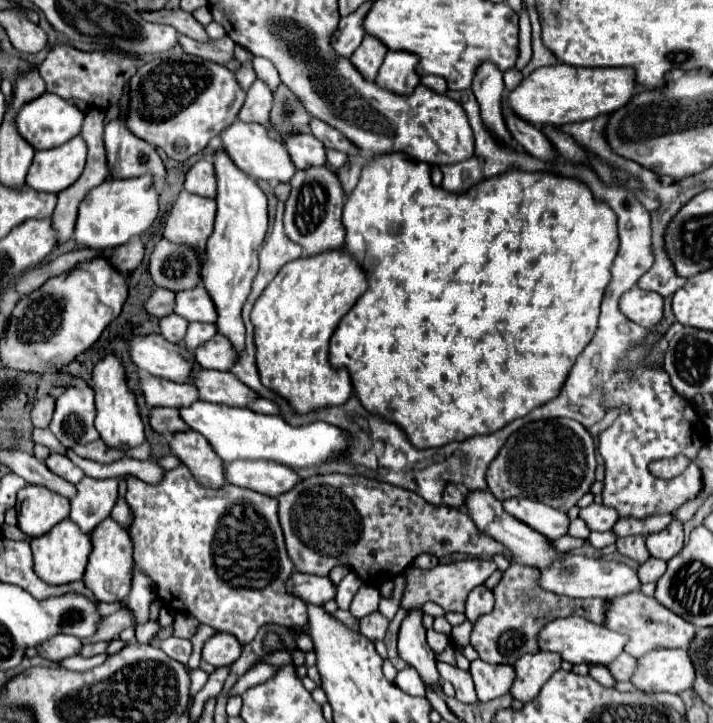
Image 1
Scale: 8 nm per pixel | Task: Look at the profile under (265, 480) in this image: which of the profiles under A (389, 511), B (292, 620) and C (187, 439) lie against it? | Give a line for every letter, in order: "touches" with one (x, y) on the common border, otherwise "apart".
A: touches (290, 489)
B: touches (251, 489)
C: touches (222, 474)

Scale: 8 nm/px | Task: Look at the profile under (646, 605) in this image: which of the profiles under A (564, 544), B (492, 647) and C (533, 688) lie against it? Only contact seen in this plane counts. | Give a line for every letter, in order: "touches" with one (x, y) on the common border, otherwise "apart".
A: apart
B: touches (604, 613)
C: apart

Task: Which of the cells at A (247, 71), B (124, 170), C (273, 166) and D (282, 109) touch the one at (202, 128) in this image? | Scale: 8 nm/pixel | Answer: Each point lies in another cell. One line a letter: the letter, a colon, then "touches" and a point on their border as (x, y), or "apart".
A: touches (239, 83)
B: touches (139, 137)
C: touches (227, 127)
D: apart

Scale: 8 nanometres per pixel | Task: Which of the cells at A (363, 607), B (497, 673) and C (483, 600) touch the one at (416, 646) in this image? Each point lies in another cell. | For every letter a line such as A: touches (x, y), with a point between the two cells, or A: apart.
A: apart
B: apart
C: apart

